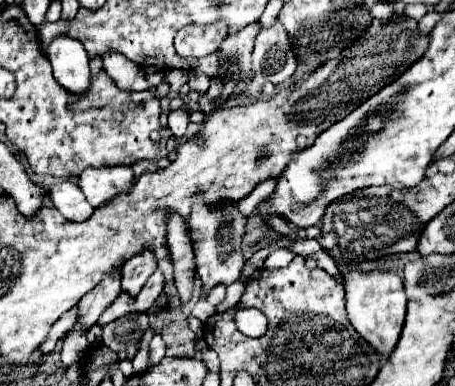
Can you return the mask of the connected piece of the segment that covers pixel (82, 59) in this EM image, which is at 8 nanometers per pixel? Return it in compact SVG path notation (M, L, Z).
M58 35L48 47L46 55L52 63L56 81L72 91L72 93L84 93L90 85L90 67L88 67L88 53L82 49L80 41L74 41L72 37Z

